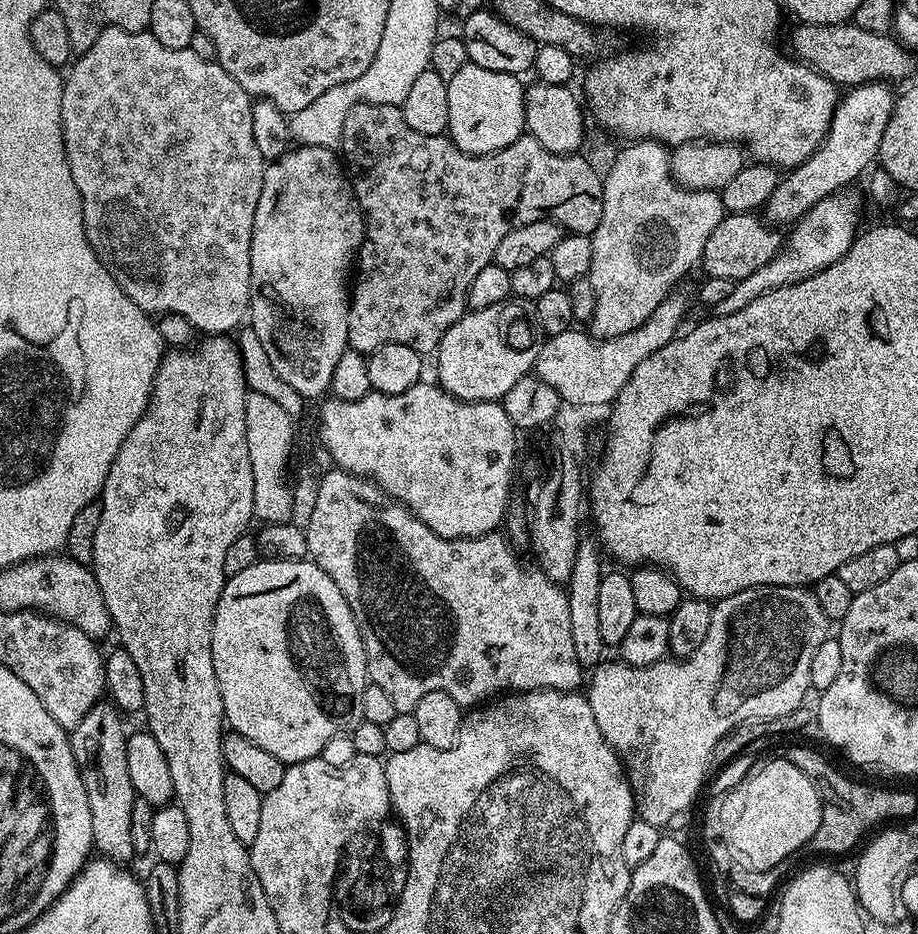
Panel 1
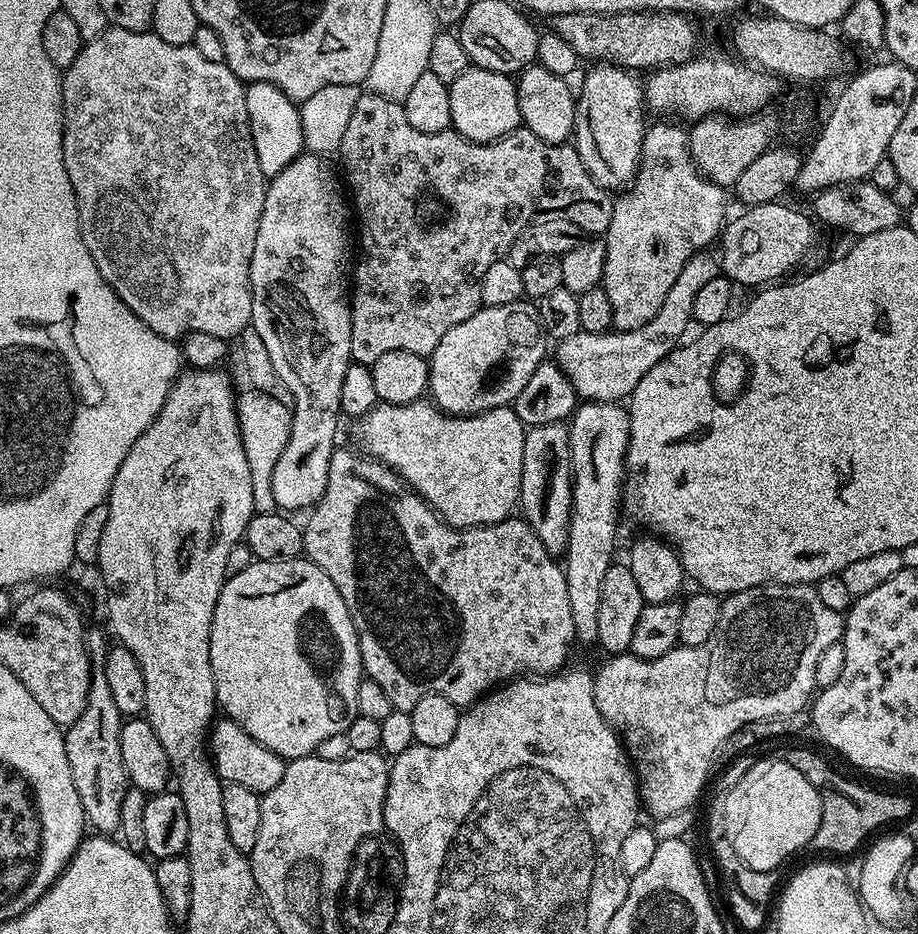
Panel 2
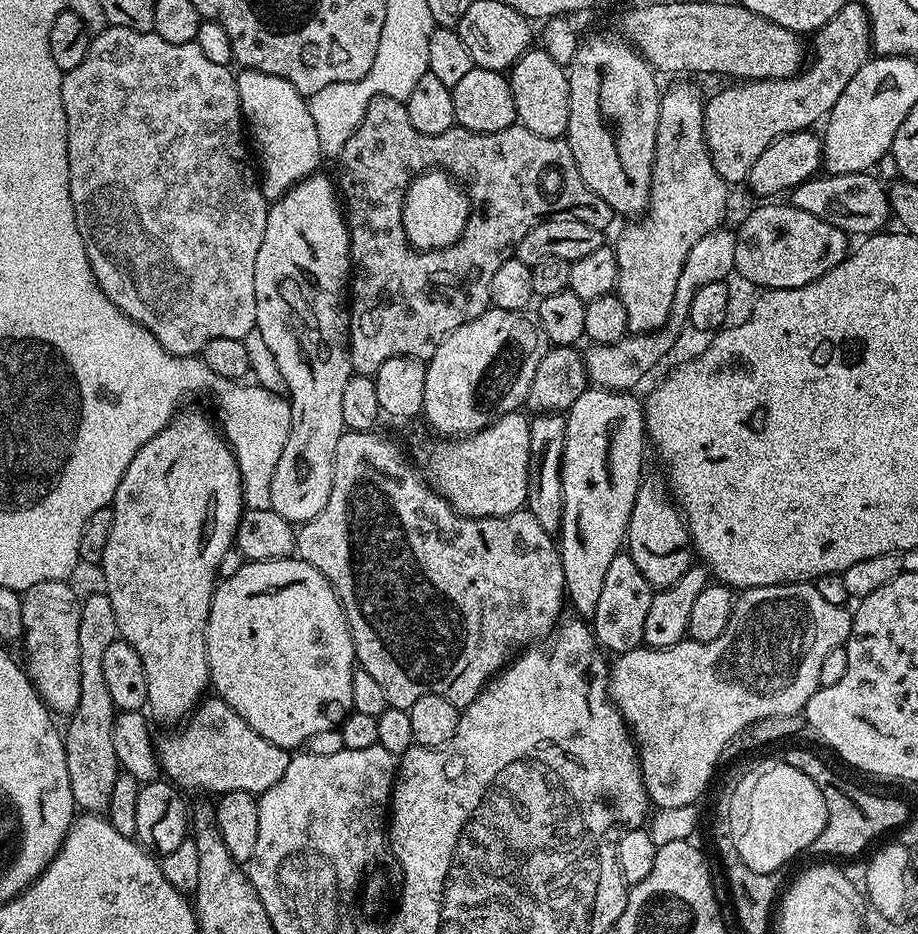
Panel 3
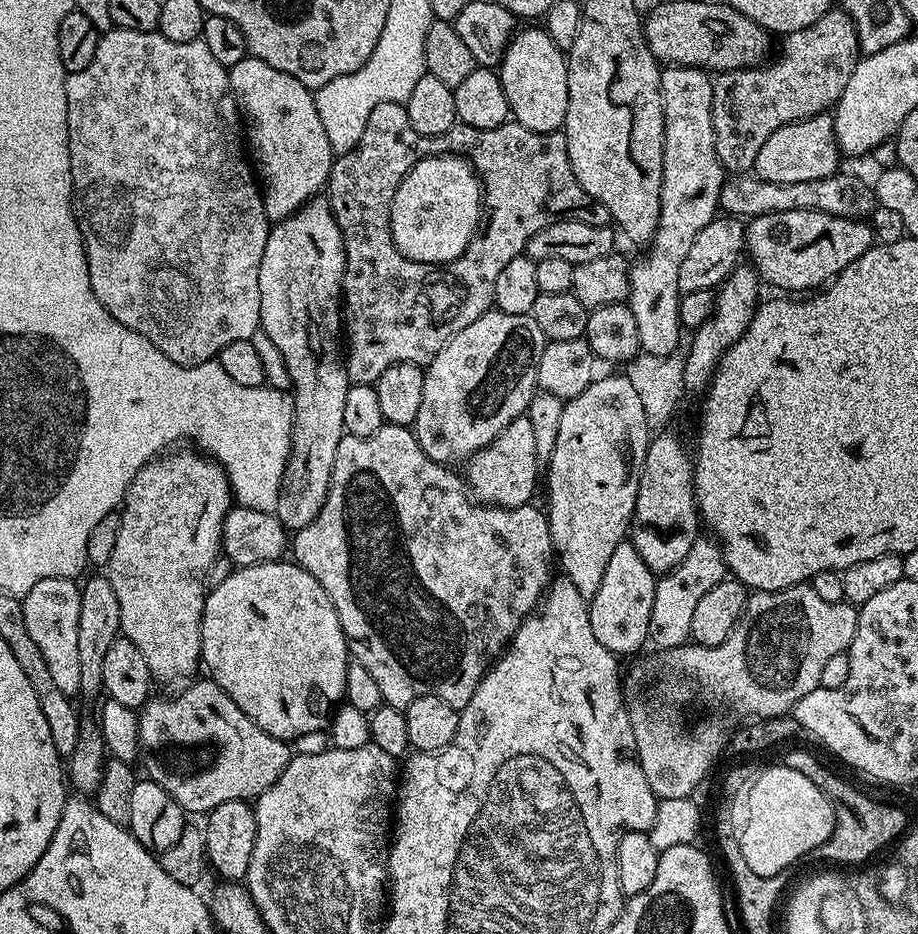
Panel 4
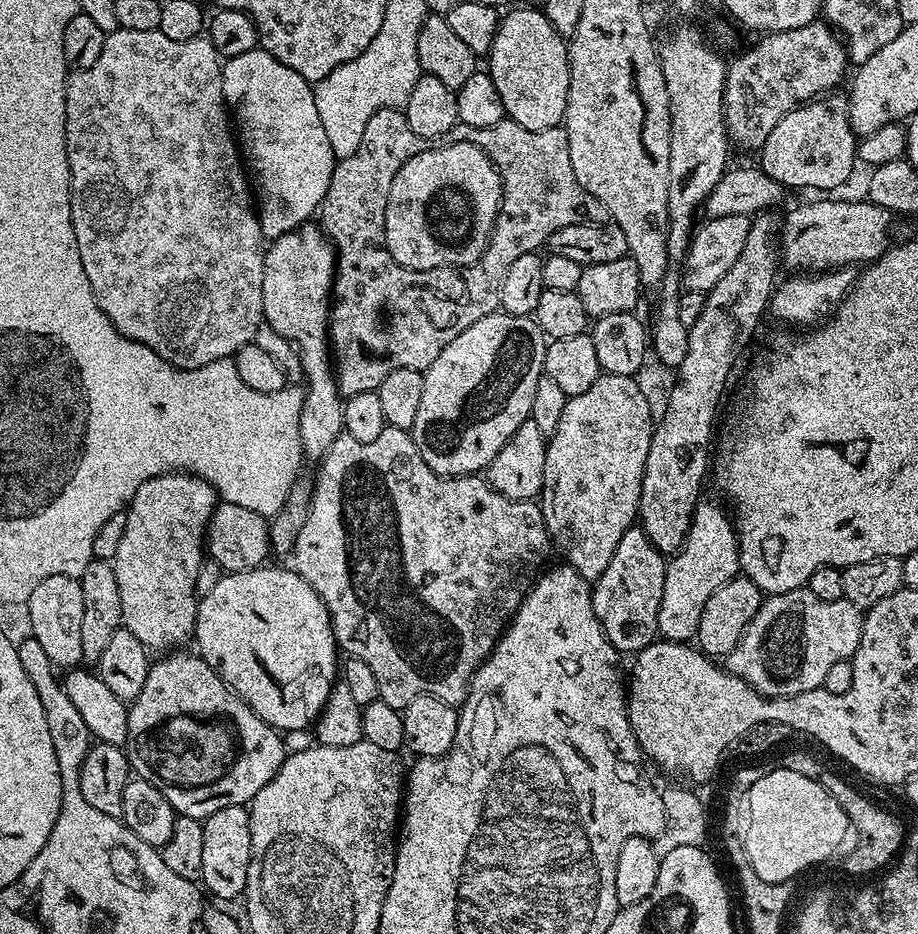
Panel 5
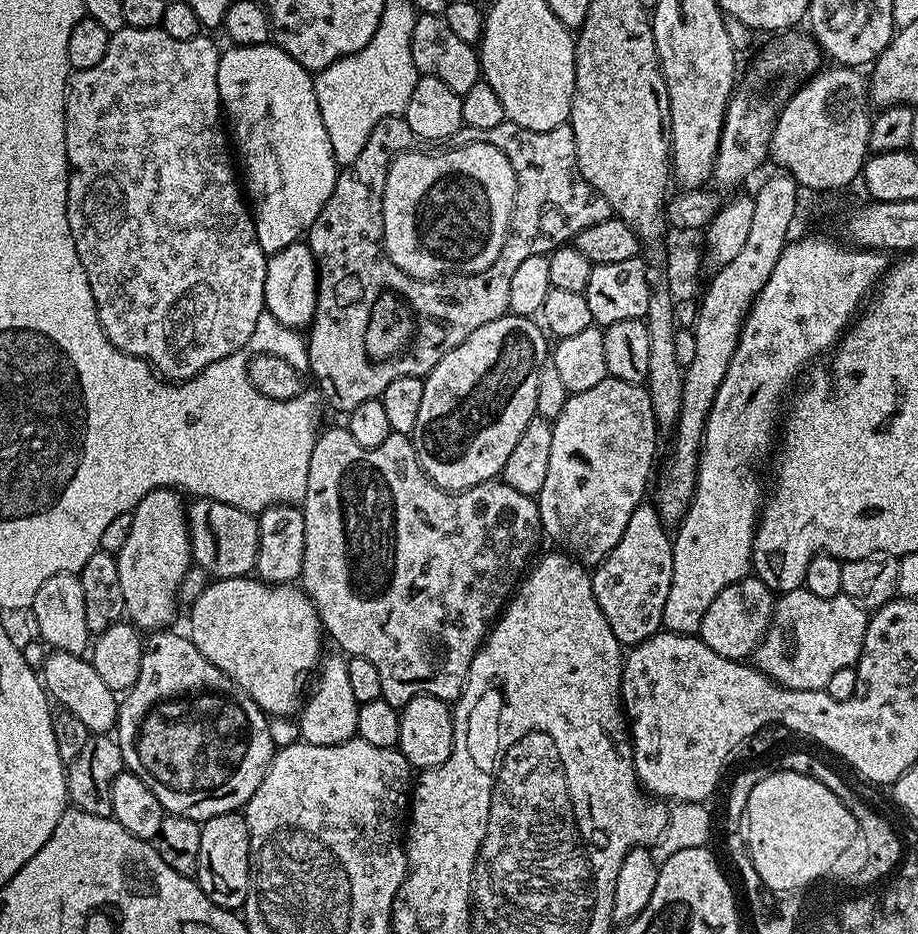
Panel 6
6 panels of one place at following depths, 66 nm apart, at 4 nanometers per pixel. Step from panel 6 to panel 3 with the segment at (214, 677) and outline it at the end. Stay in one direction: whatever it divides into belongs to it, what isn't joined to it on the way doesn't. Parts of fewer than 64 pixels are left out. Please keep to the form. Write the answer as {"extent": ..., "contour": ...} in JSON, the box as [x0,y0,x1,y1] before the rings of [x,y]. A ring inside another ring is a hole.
{"extent":[155,698,290,794],"contour":[[[219,698],[201,699],[200,703],[192,709],[191,716],[187,717],[169,736],[155,741],[156,757],[160,759],[161,773],[177,788],[188,792],[200,792],[205,788],[208,792],[223,794],[226,792],[251,792],[262,794],[286,774],[286,766],[290,759],[289,749],[274,746],[274,742],[266,742],[258,730],[254,730],[226,702]]]}

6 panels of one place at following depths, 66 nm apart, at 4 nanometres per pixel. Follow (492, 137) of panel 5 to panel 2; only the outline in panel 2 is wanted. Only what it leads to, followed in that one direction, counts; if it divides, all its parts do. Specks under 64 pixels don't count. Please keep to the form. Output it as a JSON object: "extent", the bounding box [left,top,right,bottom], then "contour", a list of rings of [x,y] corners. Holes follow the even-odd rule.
{"extent":[338,90,613,366],"contour":[[[371,90],[360,95],[358,102],[354,102],[354,114],[350,114],[338,153],[338,159],[344,163],[342,176],[350,193],[350,204],[355,219],[356,216],[360,219],[358,259],[350,288],[355,363],[370,366],[390,350],[410,350],[410,354],[431,357],[446,330],[466,322],[481,308],[480,280],[486,270],[507,257],[514,238],[535,220],[546,216],[570,218],[586,234],[608,231],[613,197],[590,178],[580,157],[581,149],[570,145],[546,142],[523,126],[489,144],[475,144],[454,130],[426,134],[406,122],[401,101],[387,100]],[[427,192],[433,192],[448,207],[448,213],[441,224],[424,228],[416,213],[416,203]]]}

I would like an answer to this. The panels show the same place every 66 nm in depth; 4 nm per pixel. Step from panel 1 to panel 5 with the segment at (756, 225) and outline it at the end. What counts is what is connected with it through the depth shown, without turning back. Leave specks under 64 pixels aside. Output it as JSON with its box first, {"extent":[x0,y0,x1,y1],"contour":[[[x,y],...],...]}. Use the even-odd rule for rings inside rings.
{"extent":[778,198,894,270],"contour":[[[820,198],[813,204],[804,204],[796,208],[782,220],[780,230],[780,242],[778,245],[778,256],[788,270],[820,270],[827,266],[829,269],[848,268],[859,260],[871,262],[877,260],[882,253],[888,251],[892,240],[892,220],[894,214],[882,206],[861,200],[828,200],[832,198]]]}

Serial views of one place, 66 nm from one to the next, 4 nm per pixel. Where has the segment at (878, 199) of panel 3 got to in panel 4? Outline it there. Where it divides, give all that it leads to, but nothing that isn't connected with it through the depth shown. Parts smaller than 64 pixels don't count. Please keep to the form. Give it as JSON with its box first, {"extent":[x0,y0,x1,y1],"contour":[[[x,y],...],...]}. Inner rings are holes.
{"extent":[720,172,875,219],"contour":[[[837,172],[833,176],[822,179],[814,179],[813,182],[796,183],[772,183],[764,179],[758,179],[751,173],[739,173],[725,179],[723,188],[720,191],[720,207],[727,214],[736,218],[751,218],[761,216],[764,213],[784,213],[786,210],[796,209],[814,209],[820,213],[828,213],[831,216],[846,217],[848,219],[865,219],[867,215],[875,208],[875,195],[868,189],[862,191],[861,186],[853,182],[852,179]]]}

